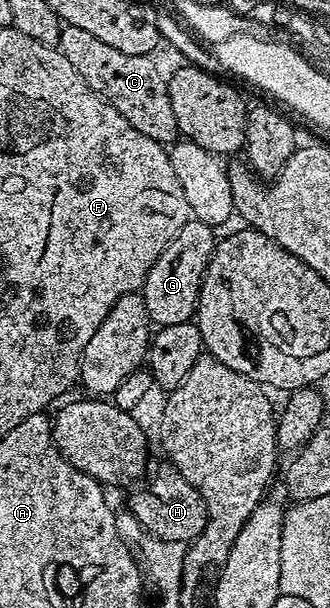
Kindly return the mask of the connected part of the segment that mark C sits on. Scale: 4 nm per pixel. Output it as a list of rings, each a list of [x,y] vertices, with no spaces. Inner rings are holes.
[[[64,24],[57,46],[60,53],[77,67],[81,79],[85,79],[87,86],[97,91],[141,135],[149,135],[157,144],[170,147],[180,140],[179,124],[173,116],[173,103],[169,103],[167,77],[151,62],[150,56],[125,55],[125,51],[117,51],[117,47],[109,47],[109,43],[101,43],[97,35],[83,30],[82,27],[73,27]]]

